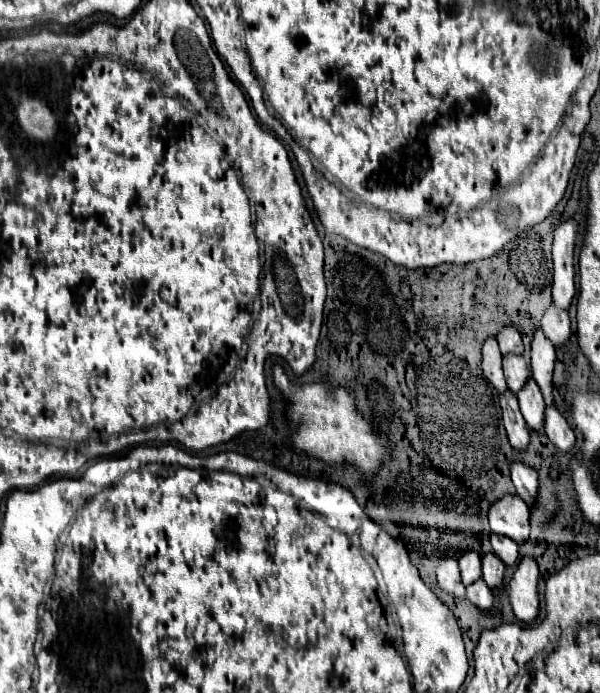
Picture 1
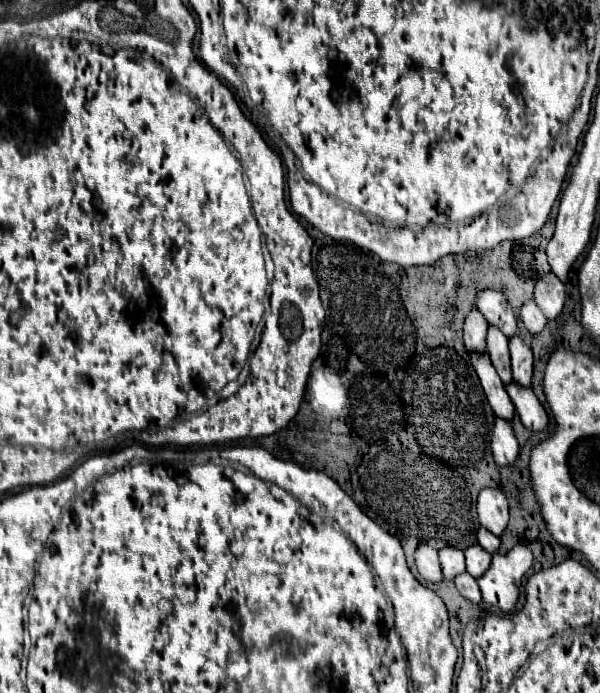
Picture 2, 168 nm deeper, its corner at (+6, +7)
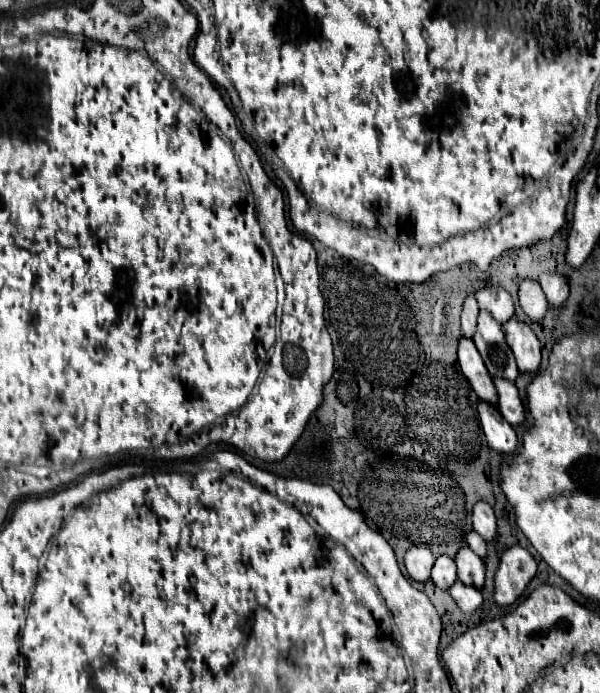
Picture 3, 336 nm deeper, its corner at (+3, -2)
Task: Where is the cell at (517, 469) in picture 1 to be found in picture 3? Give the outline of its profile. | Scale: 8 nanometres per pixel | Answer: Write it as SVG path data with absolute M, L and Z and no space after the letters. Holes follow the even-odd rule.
M479 401L477 415L489 447L499 453L513 453L517 447L517 435L513 427L501 417L497 407L487 401Z

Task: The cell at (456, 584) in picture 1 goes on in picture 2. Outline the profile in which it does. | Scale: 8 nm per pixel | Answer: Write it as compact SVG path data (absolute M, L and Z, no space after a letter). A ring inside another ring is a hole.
M424 544L418 548L416 552L416 566L418 566L418 572L420 576L426 580L426 582L442 582L444 576L442 576L442 568L440 568L440 560L438 560L438 550Z

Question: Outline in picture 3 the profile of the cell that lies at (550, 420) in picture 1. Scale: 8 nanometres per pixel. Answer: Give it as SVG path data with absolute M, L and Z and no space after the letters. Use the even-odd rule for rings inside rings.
M493 377L493 383L495 383L495 389L497 389L497 395L499 395L499 401L497 401L497 409L499 413L513 425L517 427L519 423L525 421L525 407L521 403L521 397L517 393L517 387L507 381L507 379L497 379Z

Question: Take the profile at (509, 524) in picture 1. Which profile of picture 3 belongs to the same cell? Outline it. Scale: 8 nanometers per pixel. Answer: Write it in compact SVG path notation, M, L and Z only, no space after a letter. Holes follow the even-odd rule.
M475 503L473 505L473 529L485 539L485 541L491 541L495 537L495 531L497 531L497 519L495 519L495 513L493 513L493 507L489 503Z

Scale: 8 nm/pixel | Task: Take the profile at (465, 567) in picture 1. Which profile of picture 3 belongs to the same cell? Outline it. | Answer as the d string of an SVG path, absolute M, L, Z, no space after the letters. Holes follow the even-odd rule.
M441 555L435 565L433 565L433 571L431 571L431 581L435 587L439 589L449 589L451 583L455 583L457 579L457 569L455 569L455 563L451 557L447 555Z

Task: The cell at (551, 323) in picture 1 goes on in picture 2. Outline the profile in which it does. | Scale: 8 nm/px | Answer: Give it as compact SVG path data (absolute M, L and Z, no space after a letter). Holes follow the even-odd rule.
M550 272L536 282L534 302L548 320L556 320L564 306L564 284Z

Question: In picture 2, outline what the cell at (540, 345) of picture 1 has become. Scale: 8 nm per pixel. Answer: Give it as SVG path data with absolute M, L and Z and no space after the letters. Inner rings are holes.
M530 300L530 302L526 302L526 304L522 306L522 310L520 310L520 318L522 318L526 330L528 330L532 336L540 334L540 332L544 330L546 322L548 322L546 316L544 316L544 314L538 310L538 306L534 304L534 300Z

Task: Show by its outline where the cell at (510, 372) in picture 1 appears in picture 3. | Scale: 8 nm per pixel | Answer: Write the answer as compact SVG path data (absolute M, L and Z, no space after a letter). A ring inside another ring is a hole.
M479 311L477 331L473 335L477 349L485 361L485 367L491 375L515 381L519 375L515 355L511 347L505 343L505 335L501 325L489 315L489 311Z

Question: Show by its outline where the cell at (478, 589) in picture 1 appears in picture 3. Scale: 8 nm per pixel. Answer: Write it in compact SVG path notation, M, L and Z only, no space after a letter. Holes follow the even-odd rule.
M455 581L451 587L449 587L449 595L453 597L453 601L459 605L461 611L465 613L473 613L479 605L481 605L481 591L477 587L471 587L471 585L463 585L461 581Z

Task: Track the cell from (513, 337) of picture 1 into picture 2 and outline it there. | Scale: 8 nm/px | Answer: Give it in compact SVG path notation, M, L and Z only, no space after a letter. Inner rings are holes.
M496 290L480 292L476 308L482 312L482 316L488 320L490 326L496 326L508 338L516 336L516 330L518 330L516 316L514 316L514 312L502 292L496 292Z

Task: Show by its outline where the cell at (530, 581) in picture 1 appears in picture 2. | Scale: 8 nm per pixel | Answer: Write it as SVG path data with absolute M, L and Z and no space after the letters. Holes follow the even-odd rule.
M522 544L504 556L494 554L490 568L478 578L482 600L490 606L498 606L502 612L510 612L518 604L520 584L530 566L532 552Z

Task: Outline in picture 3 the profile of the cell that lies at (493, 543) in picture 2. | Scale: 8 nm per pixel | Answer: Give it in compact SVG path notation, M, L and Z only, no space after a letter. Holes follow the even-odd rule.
M469 531L469 533L465 535L465 541L467 541L467 547L469 547L475 555L479 555L481 559L487 555L487 545L485 545L485 541L481 539L481 535L477 535L475 531Z

